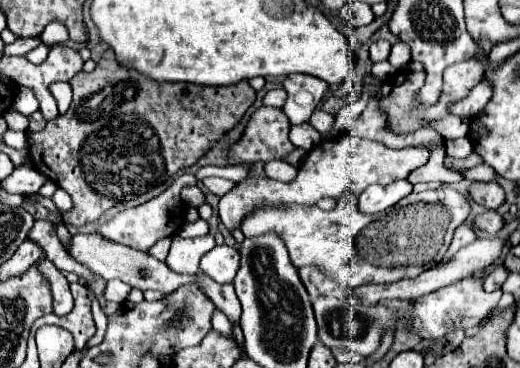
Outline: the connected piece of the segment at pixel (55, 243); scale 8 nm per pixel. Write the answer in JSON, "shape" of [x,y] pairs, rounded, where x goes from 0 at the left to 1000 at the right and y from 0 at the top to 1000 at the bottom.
{"shape":[[[67,601],[63,622],[56,628],[56,649],[67,655],[83,677],[87,698],[94,709],[102,709],[106,726],[113,726],[117,736],[148,742],[163,764],[179,758],[179,742],[167,726],[160,726],[156,715],[144,715],[144,704],[125,682],[125,671],[117,666],[117,655],[110,644],[110,611],[102,601]]]}

